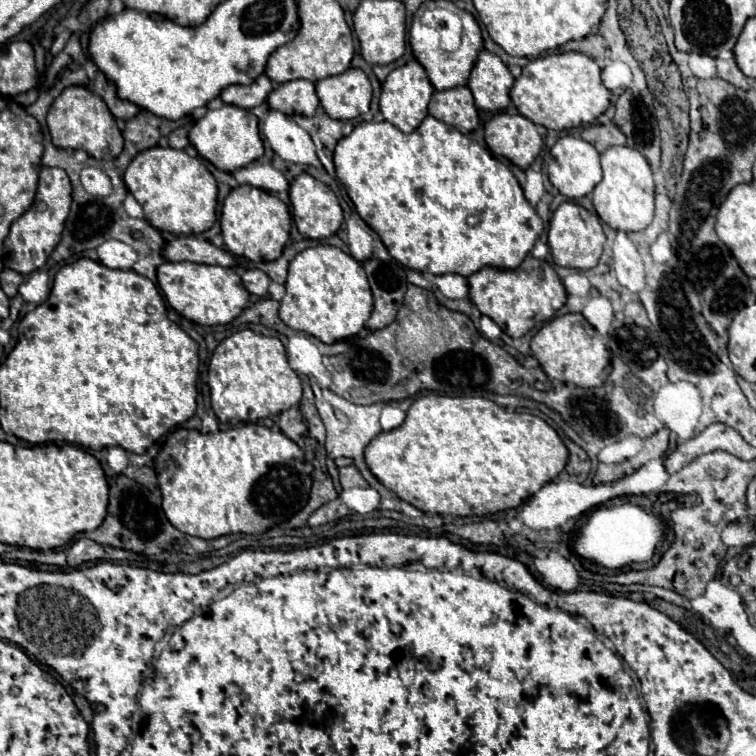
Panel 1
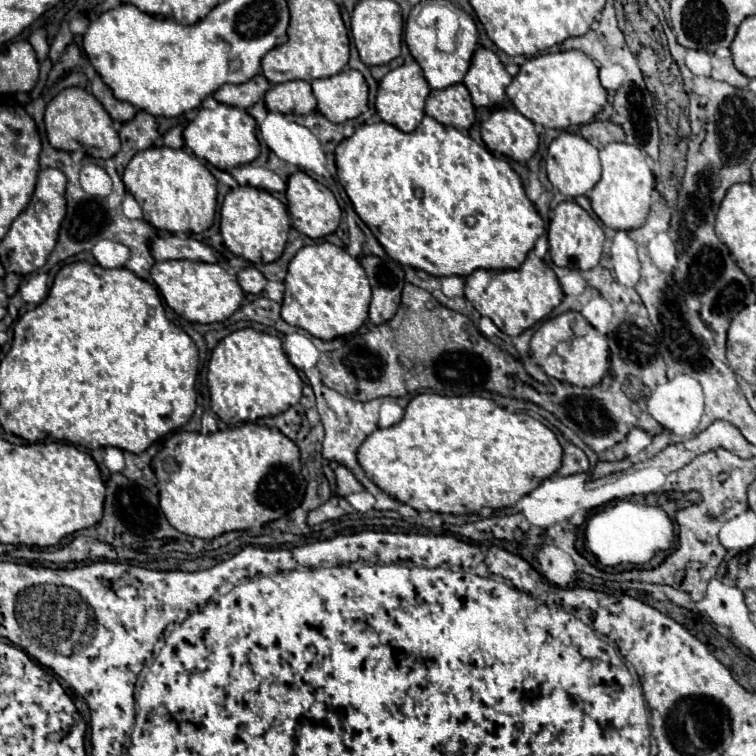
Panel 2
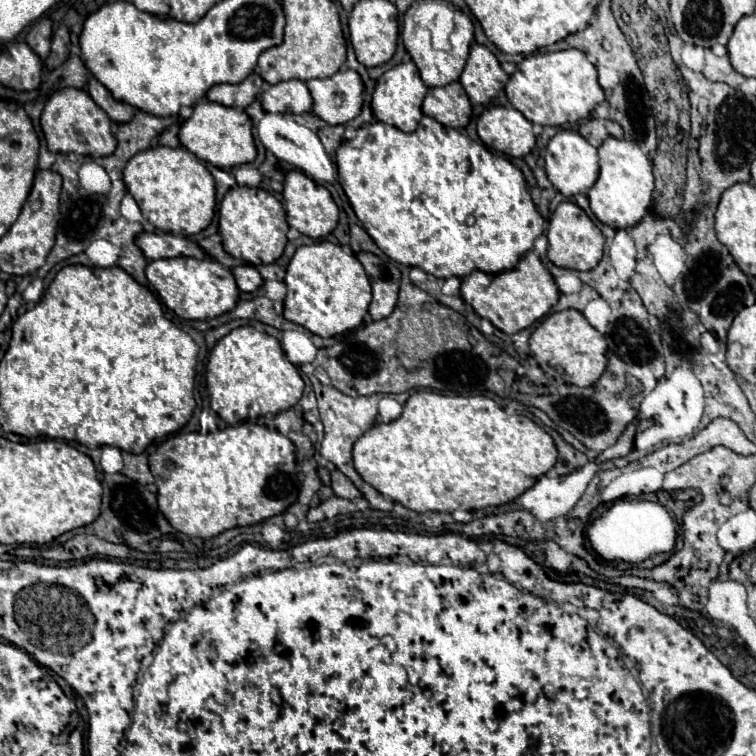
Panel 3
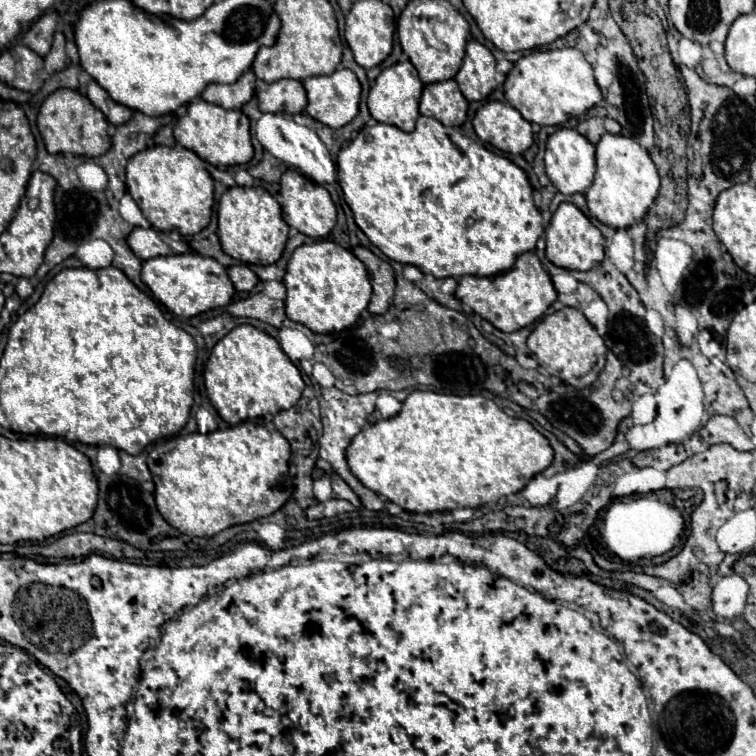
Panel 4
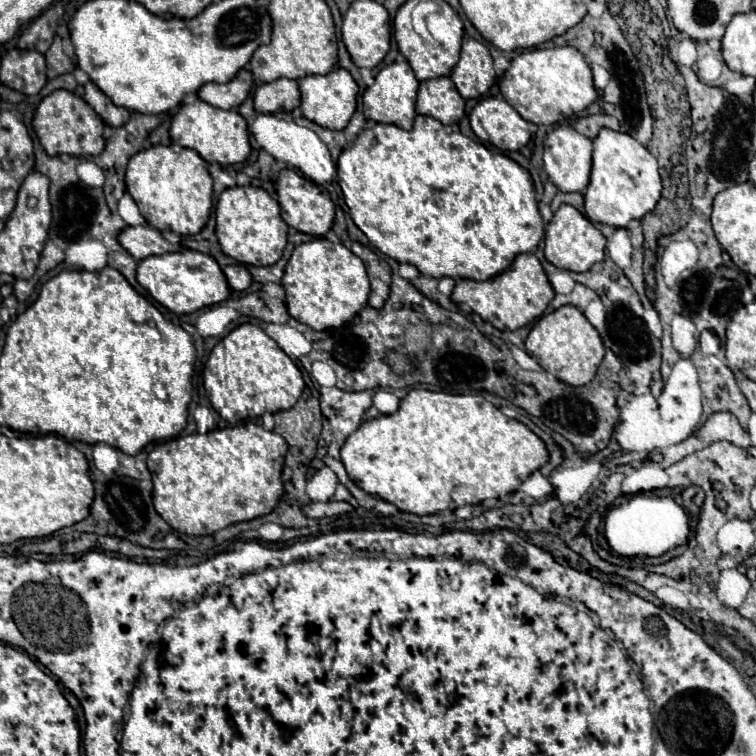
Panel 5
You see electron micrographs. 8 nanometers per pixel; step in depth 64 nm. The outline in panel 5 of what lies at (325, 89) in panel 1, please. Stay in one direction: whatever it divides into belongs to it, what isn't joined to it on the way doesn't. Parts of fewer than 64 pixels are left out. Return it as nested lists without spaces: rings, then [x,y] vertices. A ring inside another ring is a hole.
[[[334,68],[332,72],[324,74],[324,76],[304,76],[298,80],[298,88],[300,88],[300,100],[302,100],[300,110],[302,110],[304,118],[308,118],[328,130],[346,128],[348,120],[352,118],[352,114],[356,110],[356,94],[358,94],[358,86],[348,70]]]

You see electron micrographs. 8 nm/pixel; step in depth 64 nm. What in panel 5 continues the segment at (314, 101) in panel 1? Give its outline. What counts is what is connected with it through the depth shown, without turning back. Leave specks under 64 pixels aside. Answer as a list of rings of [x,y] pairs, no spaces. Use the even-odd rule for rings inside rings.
[[[280,78],[268,84],[260,84],[254,92],[254,110],[262,114],[292,112],[300,106],[300,90],[296,80]]]

